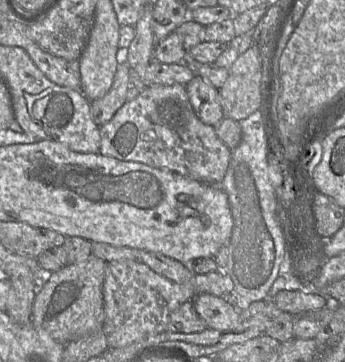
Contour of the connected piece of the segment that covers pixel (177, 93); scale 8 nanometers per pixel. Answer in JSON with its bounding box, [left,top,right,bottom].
[99,84,231,185]

